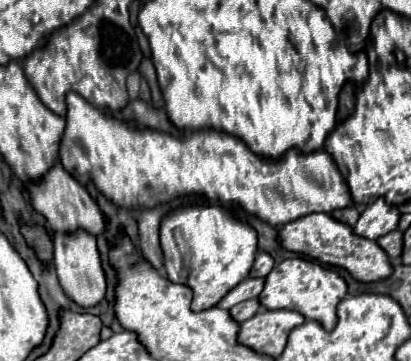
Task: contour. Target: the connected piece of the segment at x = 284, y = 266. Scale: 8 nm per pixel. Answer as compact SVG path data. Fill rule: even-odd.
M288 258L274 266L264 278L264 290L260 292L258 302L268 310L284 308L300 312L304 318L320 322L324 330L332 330L332 326L336 326L336 302L340 302L340 298L344 298L346 292L346 282L334 270L324 268L314 260Z

